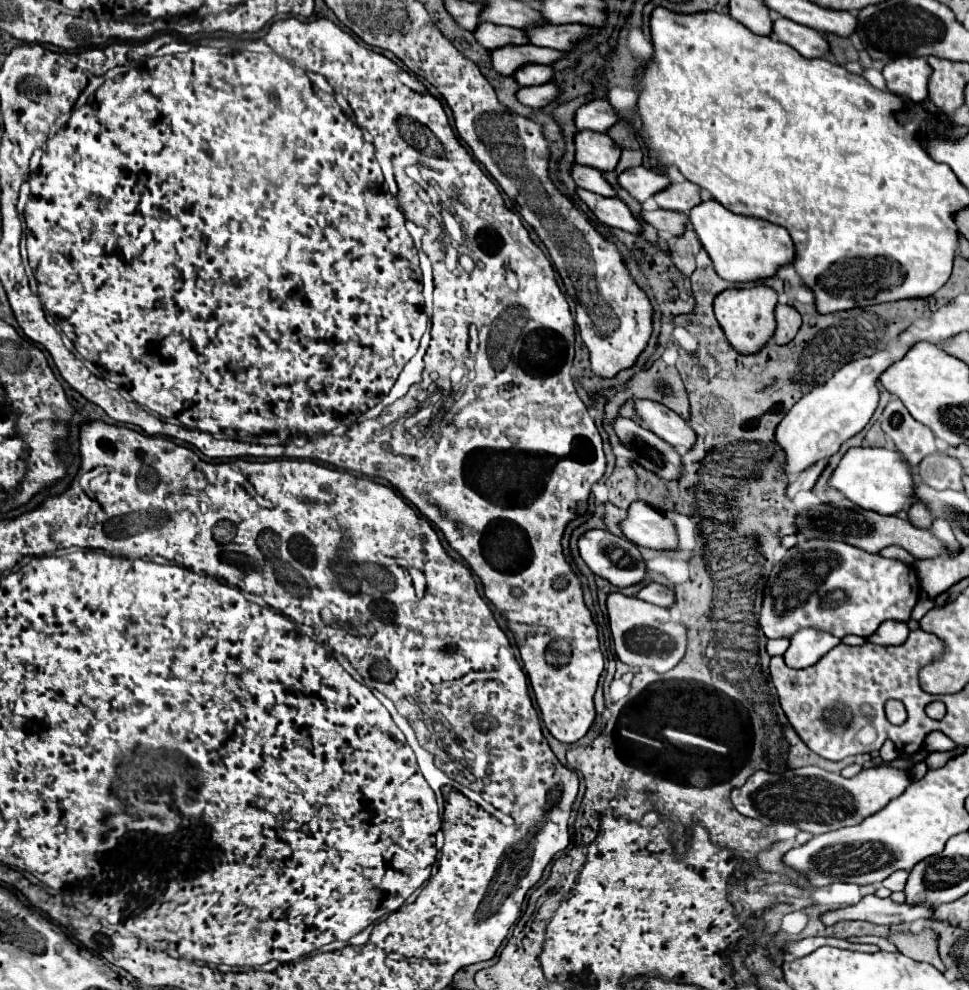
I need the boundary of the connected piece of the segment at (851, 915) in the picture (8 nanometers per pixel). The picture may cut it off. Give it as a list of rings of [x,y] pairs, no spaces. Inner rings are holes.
[[[865,896],[859,904],[843,908],[843,910],[833,910],[823,916],[823,924],[831,926],[839,920],[867,920],[871,924],[903,924],[903,922],[913,922],[919,918],[933,918],[931,906],[907,906],[907,902],[897,904],[891,898],[879,898],[879,896]]]

